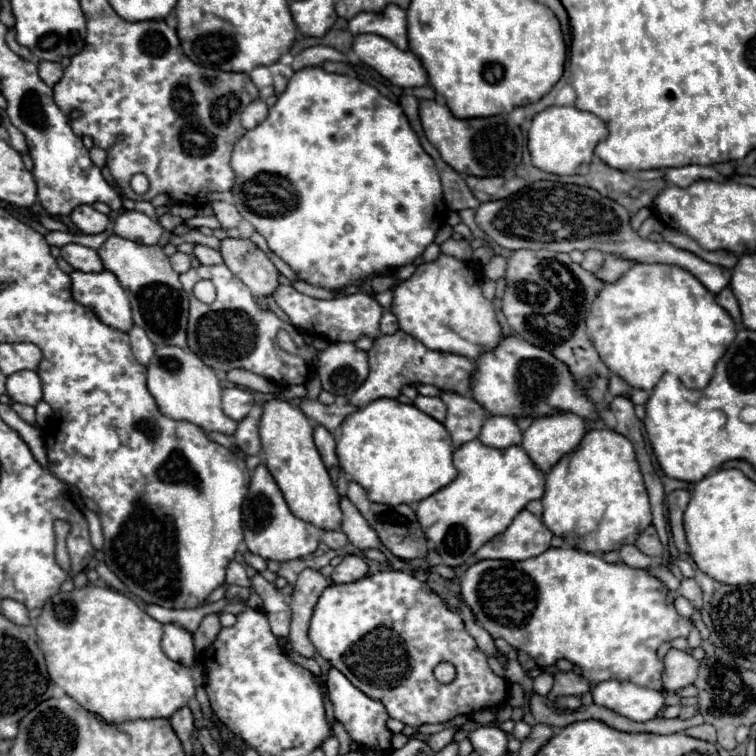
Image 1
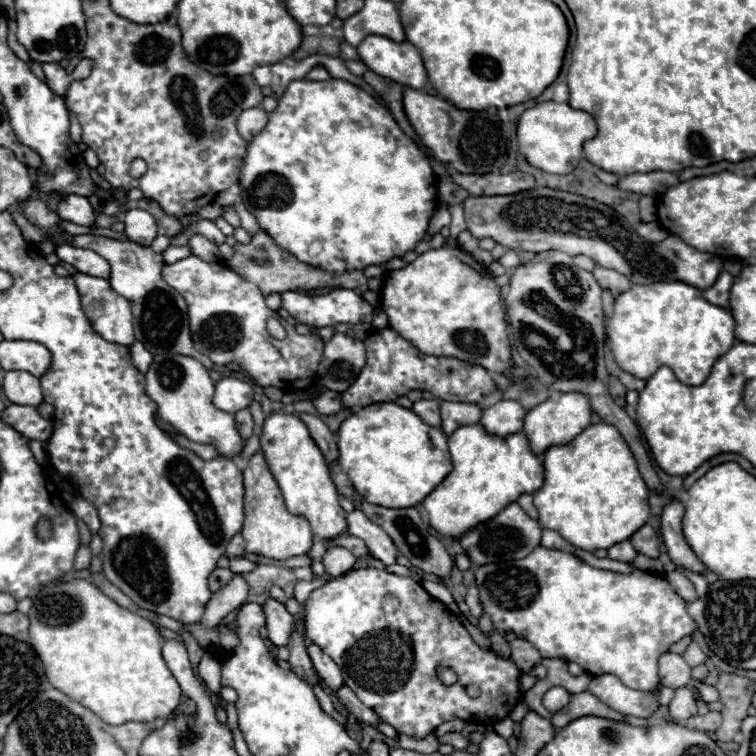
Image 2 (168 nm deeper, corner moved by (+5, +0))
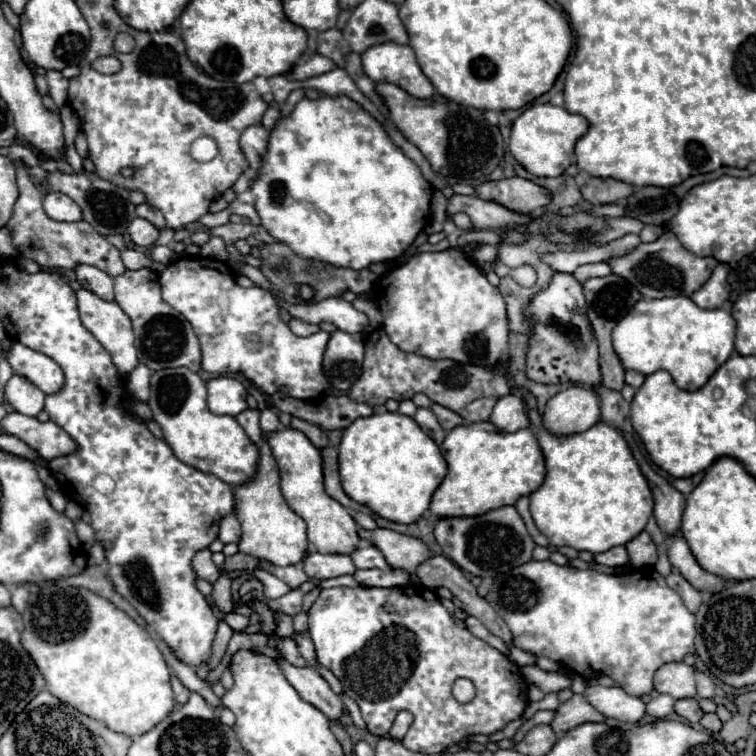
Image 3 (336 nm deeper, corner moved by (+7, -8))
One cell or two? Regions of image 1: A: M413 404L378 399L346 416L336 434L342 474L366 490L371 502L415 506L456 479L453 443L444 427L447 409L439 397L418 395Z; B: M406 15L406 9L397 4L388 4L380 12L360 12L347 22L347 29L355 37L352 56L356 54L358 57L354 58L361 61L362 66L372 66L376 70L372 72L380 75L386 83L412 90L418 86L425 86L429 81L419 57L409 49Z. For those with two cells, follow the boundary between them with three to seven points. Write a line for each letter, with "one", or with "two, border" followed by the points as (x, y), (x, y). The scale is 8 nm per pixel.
A: two, border (413, 405), (433, 419), (443, 423)
B: two, border (355, 37), (360, 33), (377, 33), (390, 39), (401, 49), (409, 49)

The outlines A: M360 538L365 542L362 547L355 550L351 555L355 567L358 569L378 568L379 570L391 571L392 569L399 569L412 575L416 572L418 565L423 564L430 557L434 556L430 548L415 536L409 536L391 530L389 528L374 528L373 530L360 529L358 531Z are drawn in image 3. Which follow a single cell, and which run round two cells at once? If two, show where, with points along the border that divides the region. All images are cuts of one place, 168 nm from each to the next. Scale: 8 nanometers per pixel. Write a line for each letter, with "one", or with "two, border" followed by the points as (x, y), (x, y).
A: two, border (365, 543), (373, 544), (392, 568)

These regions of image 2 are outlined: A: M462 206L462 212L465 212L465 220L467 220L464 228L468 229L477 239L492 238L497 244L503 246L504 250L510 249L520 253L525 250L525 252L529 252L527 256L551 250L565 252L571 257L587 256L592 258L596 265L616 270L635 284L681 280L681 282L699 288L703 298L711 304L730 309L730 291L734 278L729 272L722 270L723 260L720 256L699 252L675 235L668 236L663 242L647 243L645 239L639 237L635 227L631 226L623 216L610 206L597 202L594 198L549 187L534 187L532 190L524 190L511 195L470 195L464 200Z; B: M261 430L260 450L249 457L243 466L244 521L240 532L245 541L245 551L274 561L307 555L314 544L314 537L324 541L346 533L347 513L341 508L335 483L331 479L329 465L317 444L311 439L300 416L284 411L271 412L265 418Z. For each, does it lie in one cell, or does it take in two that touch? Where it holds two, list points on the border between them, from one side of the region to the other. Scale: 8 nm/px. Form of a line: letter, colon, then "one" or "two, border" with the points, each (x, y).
A: two, border (722, 270), (714, 282), (702, 291)
B: two, border (261, 450), (286, 509), (293, 514), (301, 515), (308, 522), (314, 536)

